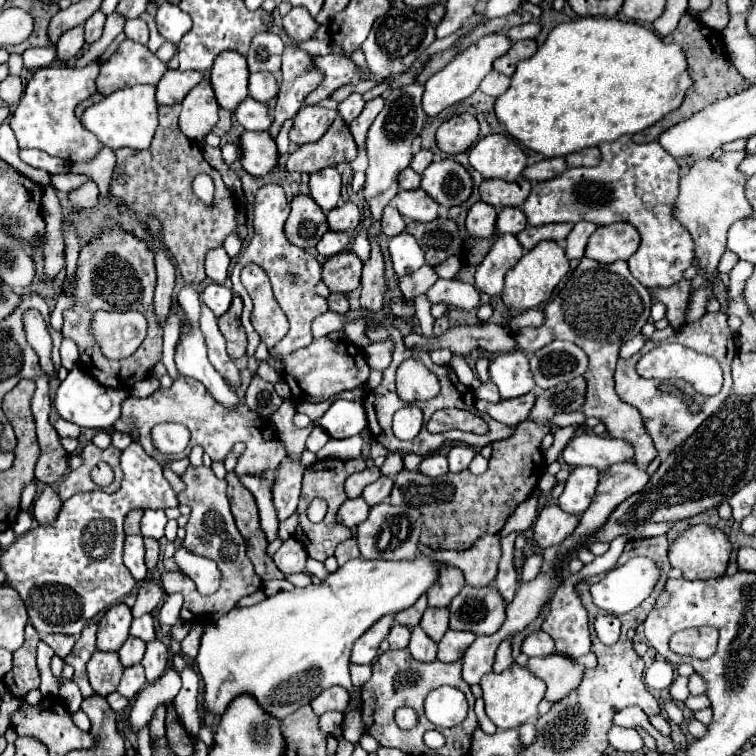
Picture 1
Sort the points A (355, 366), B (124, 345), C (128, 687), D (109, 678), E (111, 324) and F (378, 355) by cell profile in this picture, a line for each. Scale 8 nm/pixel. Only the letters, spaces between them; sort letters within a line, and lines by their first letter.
A
B E
C
D
F

